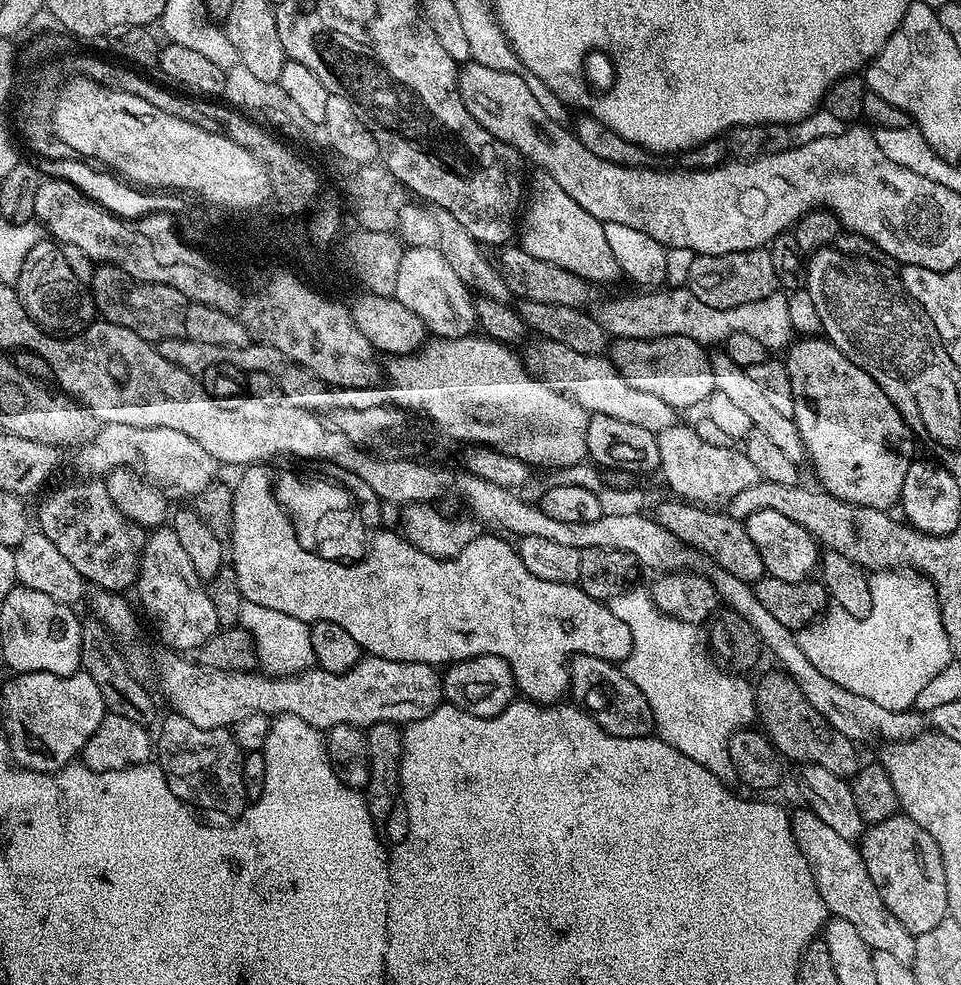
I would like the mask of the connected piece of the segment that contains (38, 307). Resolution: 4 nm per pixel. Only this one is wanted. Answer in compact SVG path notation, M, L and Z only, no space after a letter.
M42 238L26 254L14 285L18 298L30 318L53 334L79 334L97 319L97 308L89 289L70 270L63 247L55 239Z

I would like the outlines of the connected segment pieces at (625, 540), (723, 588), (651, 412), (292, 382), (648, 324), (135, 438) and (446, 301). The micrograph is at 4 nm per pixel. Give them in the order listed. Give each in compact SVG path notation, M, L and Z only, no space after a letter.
M467 470L455 471L451 478L451 493L455 496L460 496L469 506L470 513L481 525L482 523L492 527L489 529L510 535L514 534L515 537L530 536L553 539L554 542L561 543L562 546L573 547L578 550L582 549L616 549L622 550L624 553L630 553L632 557L637 560L637 563L642 565L645 569L654 568L656 572L665 570L682 570L686 567L697 567L699 557L693 554L691 549L681 546L679 541L674 539L668 531L658 526L653 517L646 517L645 513L631 514L631 515L601 515L593 522L561 522L555 521L535 503L528 503L522 500L517 491L511 488L497 486L492 482L488 482L484 478L478 478L472 472Z
M714 566L710 570L708 572L709 580L721 601L736 613L742 614L742 618L746 618L746 622L750 622L750 626L754 626L754 630L760 635L761 645L767 651L769 648L776 655L776 660L780 663L777 665L788 673L788 677L800 687L802 694L806 694L806 702L810 702L810 706L814 706L814 710L818 710L818 714L822 714L822 718L826 718L826 722L830 722L830 726L834 726L834 730L838 730L838 734L863 746L863 744L870 743L871 740L884 740L883 742L912 740L925 731L924 716L922 713L916 712L920 710L902 712L886 710L886 706L878 706L878 702L870 702L870 698L862 698L862 694L854 694L852 690L846 690L842 686L830 682L830 678L826 678L826 674L822 674L822 670L818 670L818 666L814 666L814 662L810 662L810 658L806 658L806 654L802 654L792 631L786 626L782 626L782 622L778 622L778 618L774 618L774 614L770 614L770 610L766 610L766 606L762 606L762 602L758 602L753 585L742 582L740 578L734 577L734 574L721 568Z
M543 338L535 342L537 344L530 345L522 352L525 368L546 381L551 388L582 406L585 413L604 414L657 434L677 423L678 414L674 408L663 402L662 398L630 386L605 355L578 354L578 350L562 346L562 342Z
M180 336L160 341L158 351L162 354L162 358L166 358L166 362L174 362L174 366L186 370L197 378L203 377L204 371L215 364L233 364L245 374L250 372L270 374L270 378L276 380L279 395L286 398L289 404L317 414L327 413L327 408L335 409L337 407L335 396L337 393L329 385L319 380L310 370L298 366L298 362L286 358L286 354L282 354L282 350L274 350L274 346L269 344L250 342L241 348L223 348L222 346L210 346L206 342L194 342Z
M664 286L644 295L648 296L624 296L621 300L601 299L594 308L598 326L602 326L602 330L607 332L609 337L618 340L653 340L663 336L685 336L694 338L705 346L723 345L724 341L730 338L730 334L749 334L772 352L780 348L785 349L794 338L792 312L785 297L787 295L780 290L767 298L760 298L757 302L730 306L730 310L706 306L706 302L694 298L687 286Z
M106 424L97 431L96 439L89 442L89 444L83 445L83 447L79 449L78 455L80 455L80 457L77 458L76 464L82 471L84 471L81 473L87 474L92 478L104 478L107 477L108 473L114 471L115 468L130 468L134 472L139 472L148 483L153 484L163 496L167 496L169 501L172 502L176 502L176 500L188 502L193 498L202 495L202 493L204 493L212 484L217 483L218 476L216 476L216 471L221 471L222 468L214 458L214 454L207 452L199 442L194 442L194 438L190 438L187 434L182 434L178 430L169 430L166 426L122 426L121 424Z
M405 247L398 267L395 297L398 302L402 302L402 306L406 306L406 310L414 310L414 314L422 318L425 329L433 337L453 340L471 336L477 331L474 293L462 282L462 278L458 278L457 272L450 267L450 262L446 262L439 247Z

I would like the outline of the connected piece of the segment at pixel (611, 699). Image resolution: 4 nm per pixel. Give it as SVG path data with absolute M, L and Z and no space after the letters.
M590 654L573 656L568 666L568 687L570 696L579 707L592 716L610 734L618 738L638 738L653 735L656 723L650 710L648 696L634 686L624 673L623 667L613 661L603 660Z

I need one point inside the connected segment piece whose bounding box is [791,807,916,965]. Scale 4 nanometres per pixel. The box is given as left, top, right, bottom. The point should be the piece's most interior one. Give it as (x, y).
(836, 866)

